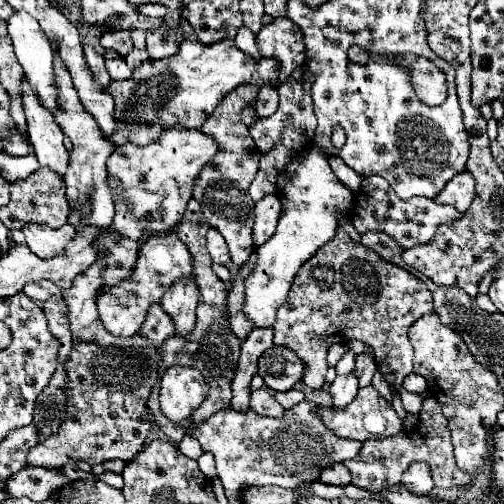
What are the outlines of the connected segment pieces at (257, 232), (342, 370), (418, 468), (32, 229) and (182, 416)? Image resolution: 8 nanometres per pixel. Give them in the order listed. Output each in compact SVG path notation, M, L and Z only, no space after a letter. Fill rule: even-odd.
M268 194L256 202L256 220L254 220L254 244L260 246L276 230L282 213L280 197Z
M349 349L335 366L337 374L340 375L353 372L355 370L355 360L356 354Z
M412 462L410 468L402 476L402 484L410 492L416 492L418 496L430 494L430 490L434 488L434 484L432 484L432 478L430 478L428 464L424 464L424 462Z
M26 224L22 232L26 236L28 248L42 260L50 258L52 254L64 254L68 242L72 242L76 236L76 230L72 228L72 224L64 224L58 230L40 226L40 224Z
M172 366L160 382L160 408L172 422L186 426L208 390L208 383L198 370Z

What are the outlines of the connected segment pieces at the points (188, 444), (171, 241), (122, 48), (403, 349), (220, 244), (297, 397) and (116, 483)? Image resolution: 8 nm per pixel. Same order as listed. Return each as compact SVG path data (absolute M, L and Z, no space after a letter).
M184 436L184 440L178 444L178 450L180 452L186 452L186 456L188 458L200 458L200 454L202 454L202 448L200 448L200 444L198 444L198 440L194 438L194 436Z
M166 232L160 236L148 238L140 248L138 260L140 260L140 264L136 266L132 280L110 288L110 292L106 292L106 296L100 296L96 300L98 314L100 314L104 328L108 328L108 332L116 338L134 336L136 330L140 328L140 324L144 322L144 314L146 314L148 306L158 304L160 298L164 296L164 292L172 286L172 282L194 278L194 264L192 264L188 246L174 232Z
M118 30L112 34L112 40L110 40L110 32L106 32L102 38L100 38L100 44L104 48L114 48L118 50L120 54L128 54L132 50L132 36L130 36L130 30Z
M346 222L344 226L338 228L338 234L328 244L324 244L320 252L316 252L316 256L312 256L310 260L306 260L304 266L300 266L286 302L278 308L276 322L274 322L274 344L292 348L306 362L306 372L302 382L318 390L322 388L328 370L328 362L326 362L328 346L334 342L346 342L358 338L364 344L372 346L372 350L376 352L378 370L388 382L393 396L400 396L402 382L412 372L412 356L414 356L406 332L414 320L418 320L420 316L432 310L434 304L428 286L414 274L406 272L404 268L386 262L384 258L376 256L376 252L372 252L370 248L364 248L360 244L360 234L356 232L356 228L350 222Z
M210 228L206 238L208 238L206 246L208 246L208 252L212 256L212 262L214 264L228 264L230 262L230 254L228 254L224 236L220 236L220 232L216 232L216 228Z
M286 390L286 392L272 392L272 394L286 410L304 400L304 392L300 392L300 390Z
M100 472L98 478L100 478L102 482L106 482L106 484L110 484L110 486L118 488L118 490L122 490L122 486L124 486L122 474L116 474L116 472Z

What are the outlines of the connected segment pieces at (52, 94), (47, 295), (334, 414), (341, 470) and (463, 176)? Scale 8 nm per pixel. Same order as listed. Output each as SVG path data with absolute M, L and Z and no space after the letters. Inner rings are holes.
M14 12L14 16L8 20L8 34L12 38L16 58L18 58L18 62L24 68L26 80L36 90L36 96L38 96L42 108L46 108L50 114L58 116L60 114L60 106L58 106L56 76L54 76L54 48L52 48L50 40L42 32L40 24L32 16L28 16L26 12Z
M40 280L40 282L30 282L24 286L22 290L28 298L38 300L38 302L46 302L46 300L64 300L62 298L62 288L56 288L52 282L48 280Z
M372 386L360 388L356 398L352 400L352 404L348 404L348 408L338 408L336 410L332 406L318 406L318 416L324 420L324 426L328 430L336 432L336 436L350 438L350 440L360 440L360 442L364 442L370 436L390 436L390 434L398 434L398 432L404 430L402 420L398 418L394 408Z
M332 464L332 468L324 468L324 472L320 472L318 478L322 484L348 484L350 482L350 472L342 466L342 464Z
M458 172L440 192L440 196L436 196L436 202L440 204L450 204L454 206L458 212L464 212L464 208L470 206L472 198L476 196L474 192L474 178L470 172Z

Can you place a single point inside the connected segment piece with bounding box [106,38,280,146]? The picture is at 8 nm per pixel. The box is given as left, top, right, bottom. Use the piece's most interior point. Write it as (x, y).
(183, 90)

